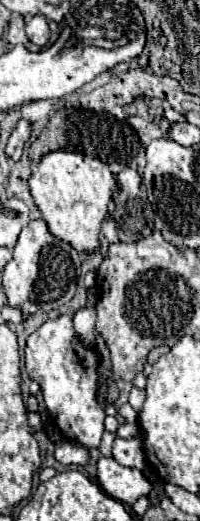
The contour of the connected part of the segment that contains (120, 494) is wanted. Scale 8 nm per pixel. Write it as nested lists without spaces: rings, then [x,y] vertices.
[[[101,456],[97,462],[97,482],[105,494],[123,504],[133,504],[139,496],[147,496],[151,490],[151,484],[141,470],[119,466],[113,458],[105,456]]]

